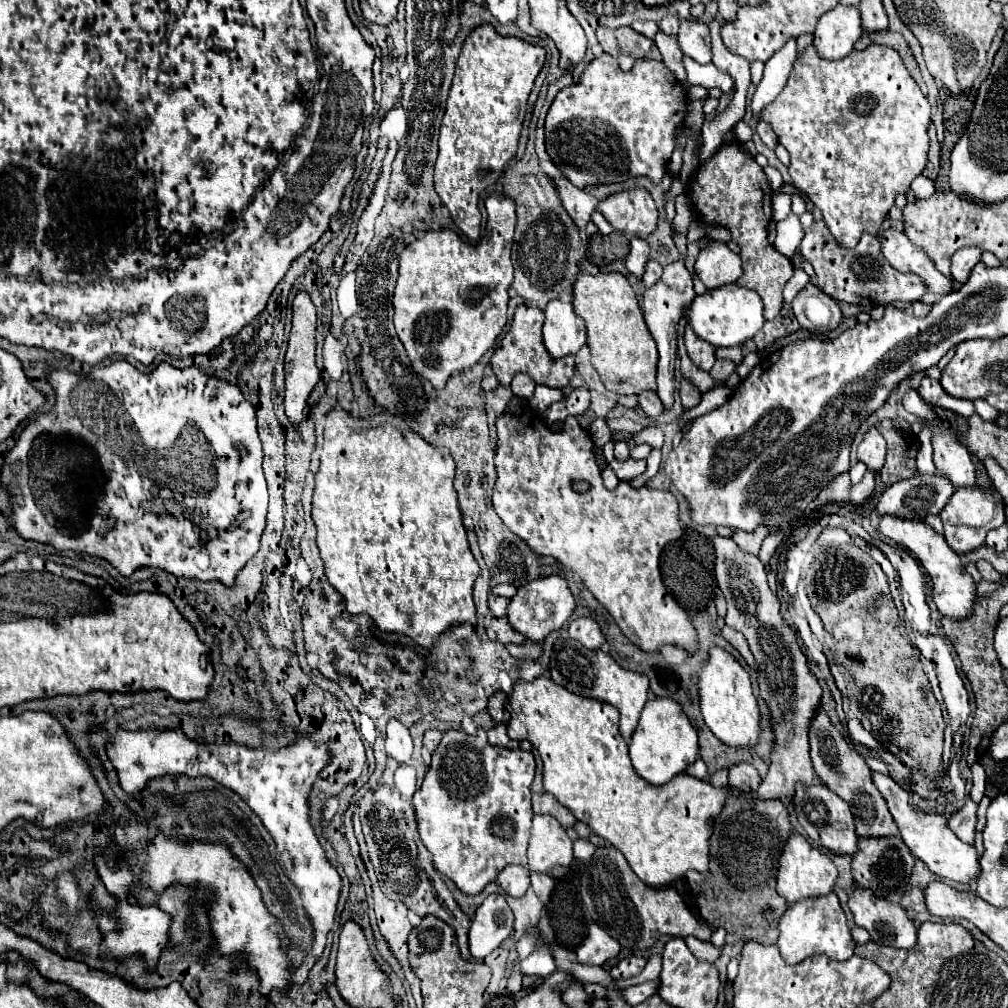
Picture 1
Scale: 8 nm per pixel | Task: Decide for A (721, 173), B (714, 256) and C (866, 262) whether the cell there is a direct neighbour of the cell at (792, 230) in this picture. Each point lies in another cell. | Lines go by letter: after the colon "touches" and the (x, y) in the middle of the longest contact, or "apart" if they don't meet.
A: touches (780, 252)
B: apart
C: touches (801, 240)

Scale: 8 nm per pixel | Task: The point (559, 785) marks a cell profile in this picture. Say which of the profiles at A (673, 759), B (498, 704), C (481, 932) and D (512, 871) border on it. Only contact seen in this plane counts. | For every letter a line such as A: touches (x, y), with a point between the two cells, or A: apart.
A: touches (641, 776)
B: touches (507, 709)
C: apart
D: apart

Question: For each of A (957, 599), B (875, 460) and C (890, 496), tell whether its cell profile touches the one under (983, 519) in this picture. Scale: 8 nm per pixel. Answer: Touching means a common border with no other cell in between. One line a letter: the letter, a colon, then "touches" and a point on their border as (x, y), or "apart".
A: touches (949, 544)
B: apart
C: touches (947, 501)

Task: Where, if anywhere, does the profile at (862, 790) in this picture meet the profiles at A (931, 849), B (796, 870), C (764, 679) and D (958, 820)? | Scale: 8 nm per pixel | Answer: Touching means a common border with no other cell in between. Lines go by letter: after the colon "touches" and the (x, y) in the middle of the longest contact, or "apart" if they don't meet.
A: touches (885, 802)
B: apart
C: touches (809, 743)
D: apart

